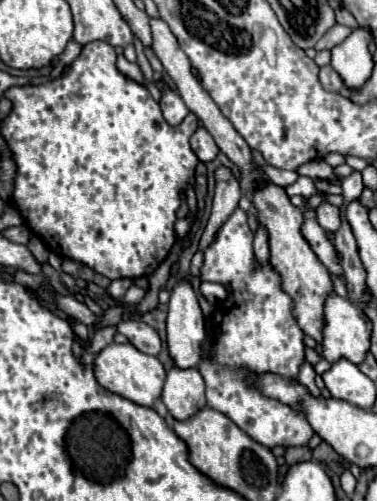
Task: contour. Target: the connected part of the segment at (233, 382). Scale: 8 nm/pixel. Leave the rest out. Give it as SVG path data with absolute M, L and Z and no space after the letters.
M238 207L232 211L232 215L224 221L224 225L218 229L214 241L206 247L204 251L204 263L200 269L200 279L202 281L212 281L220 283L228 289L228 313L222 313L216 323L216 343L214 343L214 361L202 361L198 365L198 371L202 373L206 381L206 401L208 407L224 413L230 417L244 433L248 433L252 439L256 439L260 445L272 449L276 445L280 447L292 447L292 445L306 445L310 437L314 435L310 423L304 419L302 413L296 413L288 405L282 405L276 399L268 399L260 395L256 389L248 387L244 383L244 371L242 369L266 369L266 371L276 371L276 373L298 373L300 363L304 361L304 333L292 319L292 299L282 291L280 287L280 275L270 267L258 267L254 261L254 251L252 251L252 231L246 221L246 213Z

